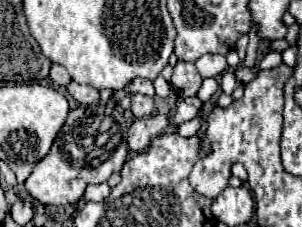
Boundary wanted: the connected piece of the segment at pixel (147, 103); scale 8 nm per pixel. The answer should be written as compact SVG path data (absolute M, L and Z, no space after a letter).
M134 94L134 98L132 98L132 114L136 118L146 118L146 116L152 114L152 110L154 110L154 98Z

